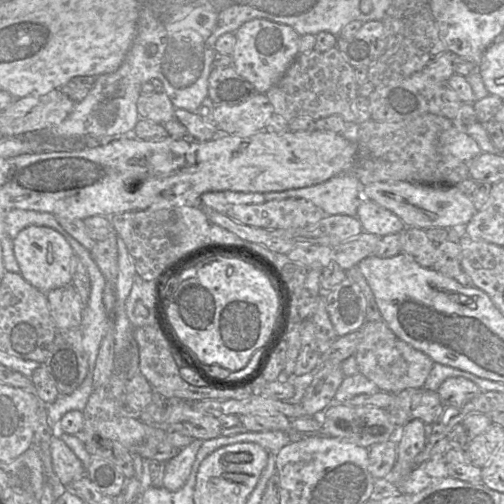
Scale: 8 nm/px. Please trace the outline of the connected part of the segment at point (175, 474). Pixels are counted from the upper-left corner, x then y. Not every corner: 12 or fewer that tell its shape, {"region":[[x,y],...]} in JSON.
{"region":[[194,439],[166,462],[163,487],[177,491],[190,476],[204,440]]}

